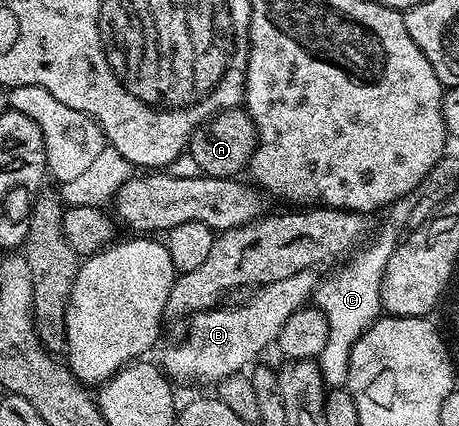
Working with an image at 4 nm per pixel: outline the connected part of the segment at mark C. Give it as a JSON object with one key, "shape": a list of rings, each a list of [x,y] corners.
{"shape":[[[422,190],[410,191],[405,197],[386,208],[382,216],[383,228],[379,236],[336,275],[322,280],[315,288],[313,296],[314,306],[323,312],[325,321],[329,325],[329,341],[325,341],[325,349],[317,357],[317,365],[323,374],[323,382],[328,388],[346,387],[349,377],[349,353],[353,353],[353,345],[367,331],[368,327],[381,315],[381,277],[389,257],[398,249],[400,240],[404,238],[409,227],[409,213],[413,213],[417,201],[424,197]]]}

